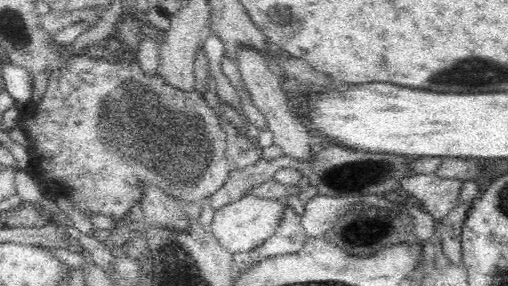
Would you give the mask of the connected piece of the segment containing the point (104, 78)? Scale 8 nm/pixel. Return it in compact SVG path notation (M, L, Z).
M89 56L70 57L65 60L65 65L59 71L53 71L48 77L47 91L44 93L40 103L31 103L27 109L20 113L19 126L28 131L30 135L31 159L28 172L33 175L40 184L43 195L55 198L66 197L76 203L84 215L90 218L93 214L103 214L113 221L123 219L123 216L133 207L136 202L142 203L145 193L141 187L155 185L159 187L169 199L203 203L207 198L222 189L229 180L232 173L232 164L227 156L227 135L221 128L221 121L215 109L211 108L205 98L195 89L193 91L179 91L176 87L167 83L160 75L147 75L140 66L138 60L109 62L104 59L89 58Z

